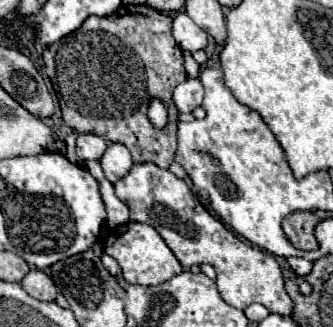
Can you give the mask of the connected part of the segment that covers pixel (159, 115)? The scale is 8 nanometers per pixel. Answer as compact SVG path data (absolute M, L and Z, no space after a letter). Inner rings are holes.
M153 99L149 105L149 119L155 127L163 127L167 124L167 108L163 105L163 101Z

